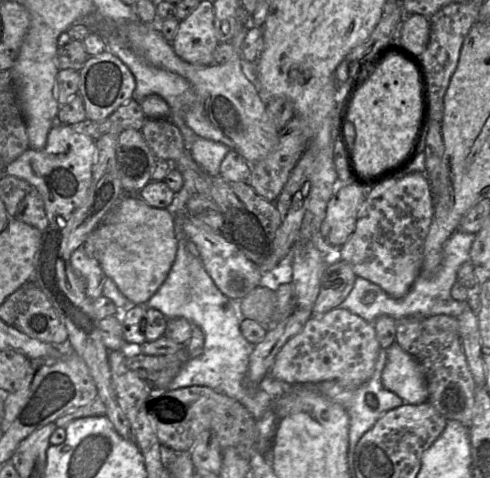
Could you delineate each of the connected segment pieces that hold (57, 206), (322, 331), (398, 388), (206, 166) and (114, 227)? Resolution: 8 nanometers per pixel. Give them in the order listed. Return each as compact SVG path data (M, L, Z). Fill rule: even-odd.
M58 124L49 132L46 146L41 150L28 149L15 161L5 166L4 175L26 180L41 194L50 225L57 225L67 219L86 199L93 179L97 146L91 137L76 132L71 125Z
M336 307L323 316L312 317L302 330L291 337L275 357L270 375L288 384L316 384L337 381L348 387L357 387L373 374L378 354L381 350L374 325L347 309Z
M397 342L387 349L387 362L382 372L382 384L387 390L397 394L405 404L423 404L428 401L427 382L420 364Z
M199 137L194 140L188 150L193 160L211 177L220 175L220 166L231 150L226 145Z
M139 194L121 198L115 208L107 214L102 223L90 234L97 250L106 277L113 279L120 292L134 305L145 305L166 280L177 252L175 222L168 209L155 208L146 203Z

